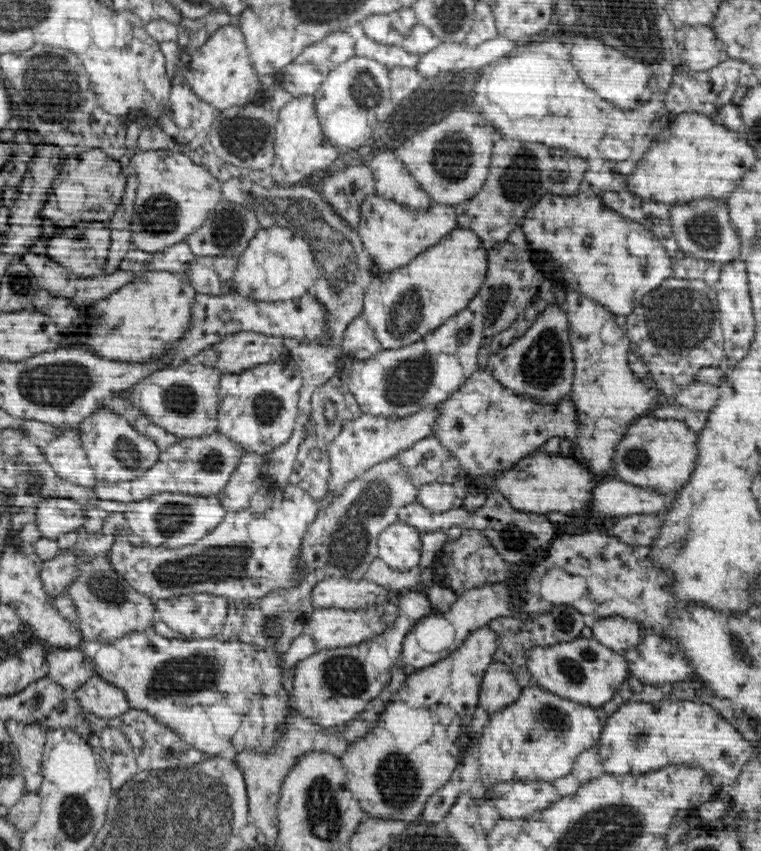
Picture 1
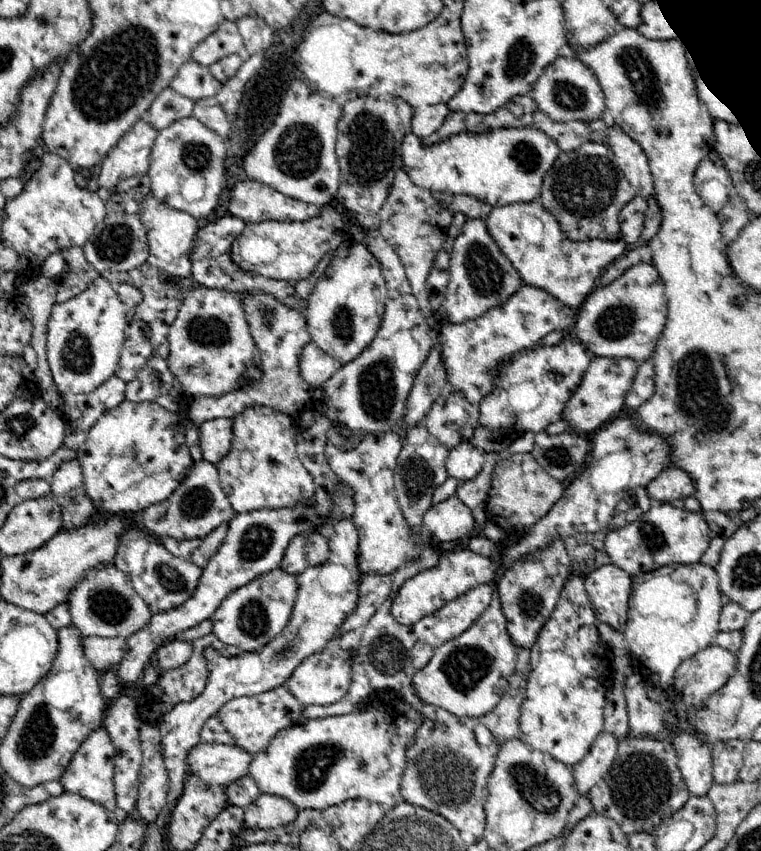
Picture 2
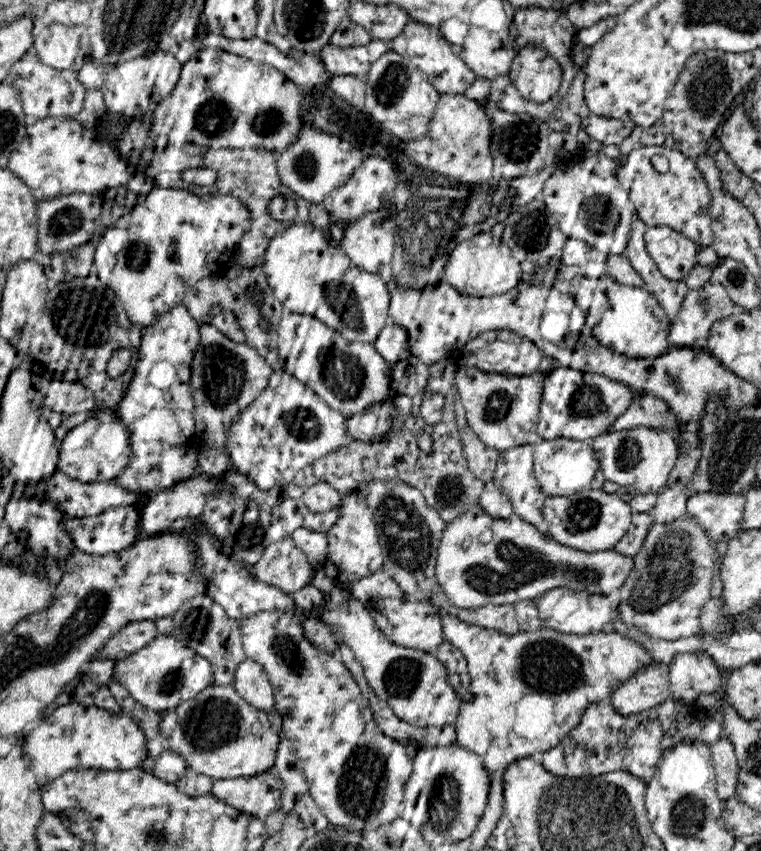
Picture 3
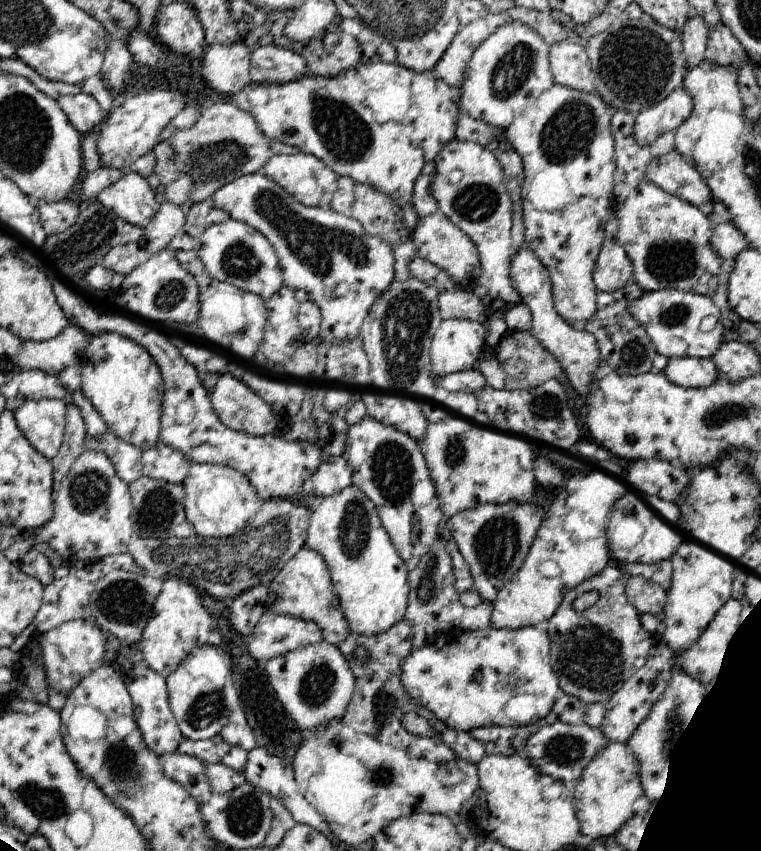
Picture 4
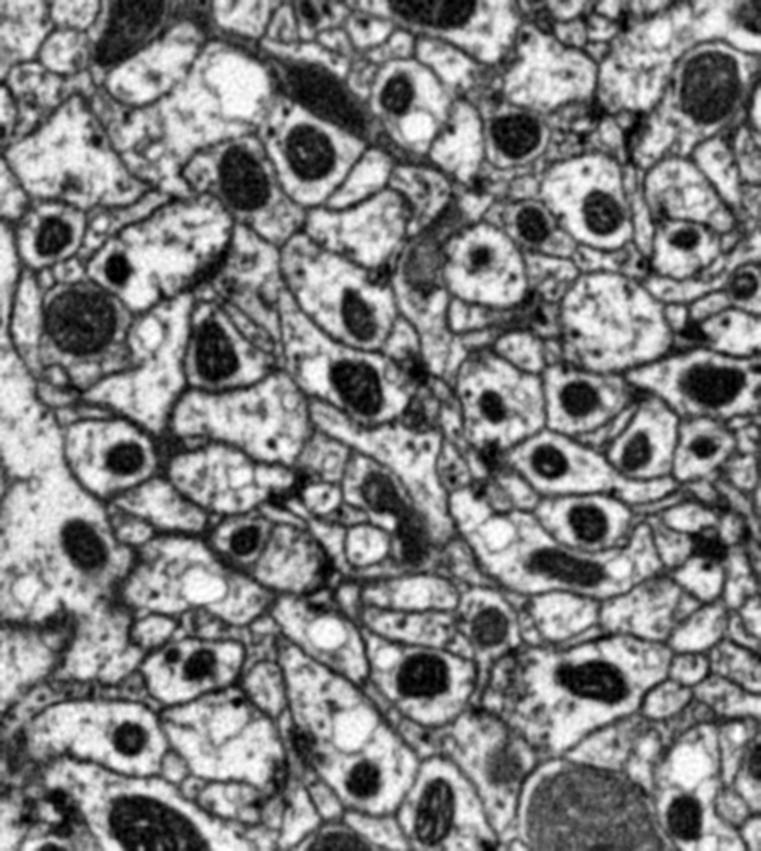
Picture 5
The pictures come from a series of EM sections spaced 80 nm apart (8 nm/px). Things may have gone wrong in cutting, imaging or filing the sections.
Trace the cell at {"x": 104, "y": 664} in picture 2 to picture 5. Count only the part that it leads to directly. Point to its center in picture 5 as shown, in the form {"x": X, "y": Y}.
{"x": 743, "y": 472}

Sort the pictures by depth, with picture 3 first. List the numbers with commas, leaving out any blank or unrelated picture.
3, 4, 1, 5, 2

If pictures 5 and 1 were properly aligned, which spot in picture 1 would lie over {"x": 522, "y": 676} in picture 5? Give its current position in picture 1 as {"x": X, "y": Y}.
{"x": 238, "y": 676}

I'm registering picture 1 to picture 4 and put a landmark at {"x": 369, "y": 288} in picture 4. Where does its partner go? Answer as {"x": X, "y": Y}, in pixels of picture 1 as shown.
{"x": 300, "y": 554}

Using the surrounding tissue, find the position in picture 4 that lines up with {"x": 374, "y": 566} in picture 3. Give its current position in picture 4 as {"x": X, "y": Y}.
{"x": 450, "y": 318}

